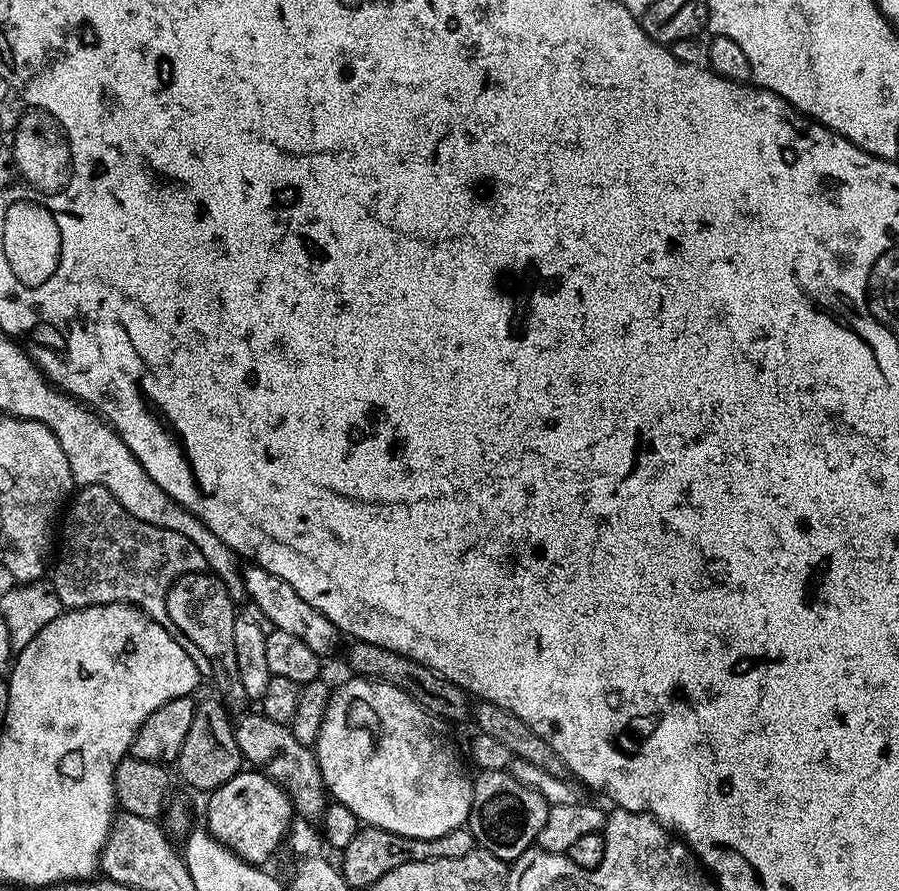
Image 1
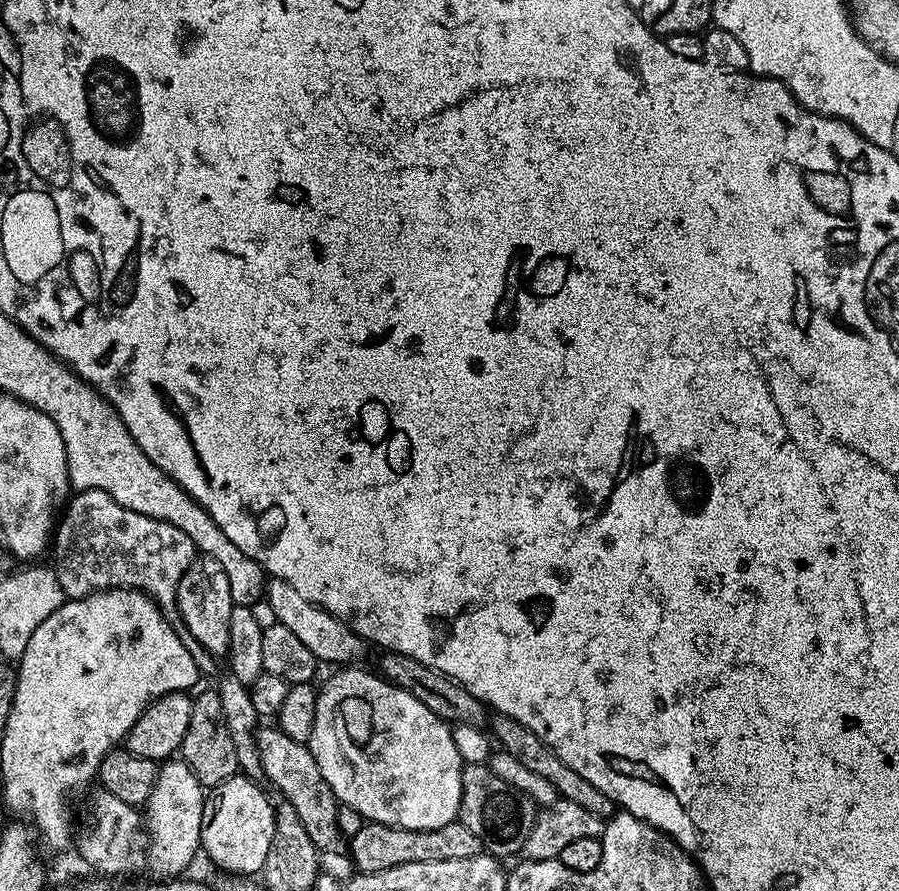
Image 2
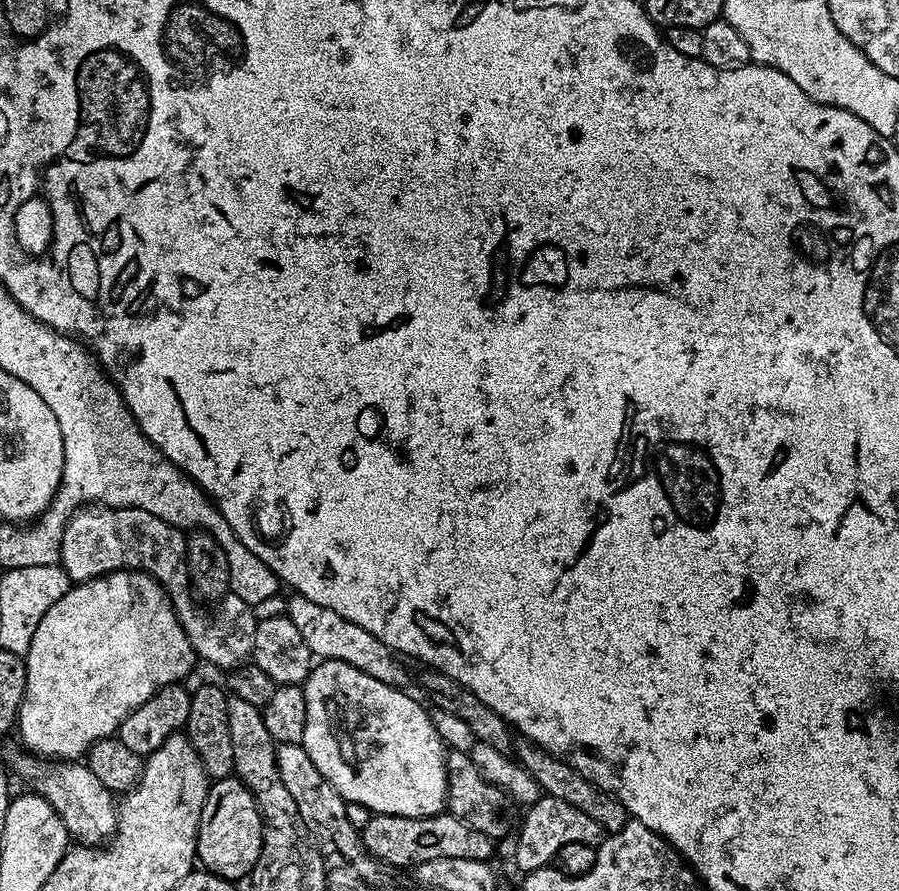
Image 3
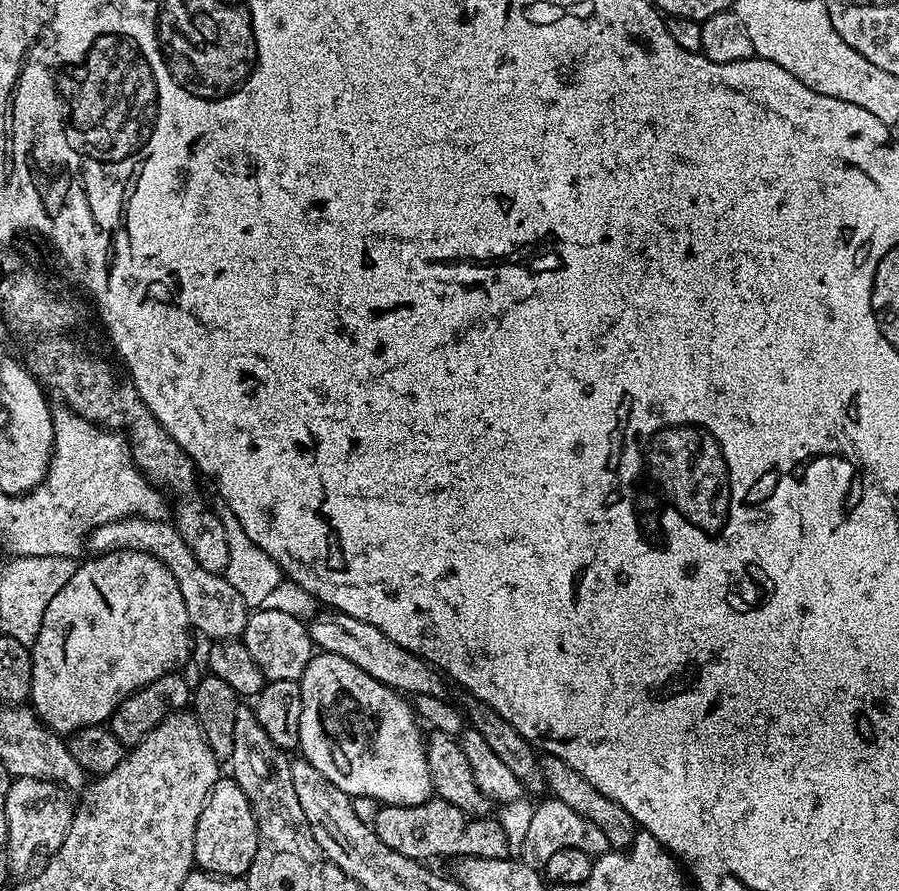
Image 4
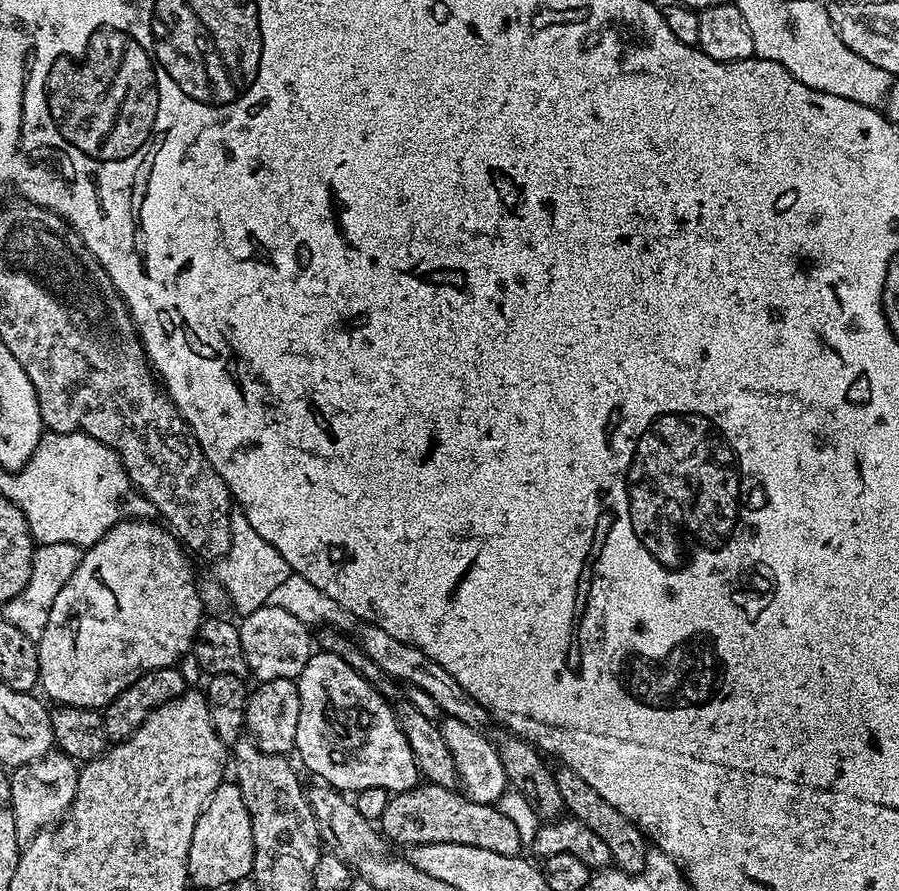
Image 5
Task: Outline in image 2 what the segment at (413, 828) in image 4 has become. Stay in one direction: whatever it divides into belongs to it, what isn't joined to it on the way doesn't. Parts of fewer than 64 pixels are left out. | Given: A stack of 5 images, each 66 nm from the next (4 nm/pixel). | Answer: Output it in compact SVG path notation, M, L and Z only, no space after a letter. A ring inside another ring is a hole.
M366 822L358 834L350 838L352 860L362 872L377 872L390 866L398 866L396 860L404 863L420 862L420 856L447 856L448 859L472 858L485 851L485 846L471 830L462 823L438 826L438 830L406 830L391 828L385 824Z

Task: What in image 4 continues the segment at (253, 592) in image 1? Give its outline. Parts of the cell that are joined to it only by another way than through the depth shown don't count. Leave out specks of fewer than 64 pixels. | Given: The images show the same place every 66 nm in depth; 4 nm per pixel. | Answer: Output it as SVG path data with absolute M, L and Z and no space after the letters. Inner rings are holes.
M320 610L311 617L308 632L312 636L313 645L320 652L338 654L342 658L354 662L354 666L358 666L358 670L366 670L366 674L370 674L370 678L382 682L388 688L393 688L395 692L408 696L443 697L445 695L445 679L433 665L421 659L415 652L398 646L398 642L390 642L390 638L386 638L386 634L382 634L382 630L378 630L378 626L370 626L370 622L350 618L350 614L345 612Z

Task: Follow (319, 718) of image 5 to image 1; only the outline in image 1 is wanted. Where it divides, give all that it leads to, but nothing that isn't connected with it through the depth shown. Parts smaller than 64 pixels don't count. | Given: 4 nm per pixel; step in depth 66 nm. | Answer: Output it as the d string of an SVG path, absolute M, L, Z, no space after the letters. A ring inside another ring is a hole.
M351 679L337 688L335 685L329 695L326 718L322 718L322 730L318 730L314 745L316 761L331 799L354 810L361 825L381 828L406 839L442 838L450 830L465 827L472 805L472 780L464 773L455 746L440 729L441 721L394 686L377 680Z

